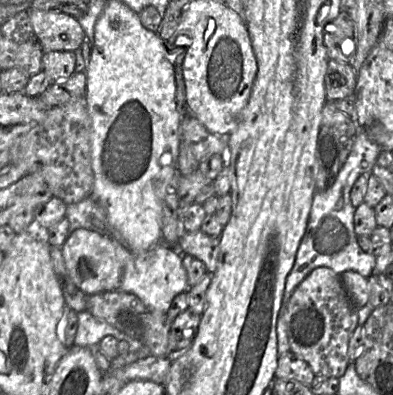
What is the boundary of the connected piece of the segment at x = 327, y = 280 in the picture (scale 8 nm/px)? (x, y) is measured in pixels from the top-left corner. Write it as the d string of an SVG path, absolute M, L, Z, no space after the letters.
M323 266L311 271L289 299L285 318L291 351L306 361L315 375L339 379L351 363L348 357L349 340L359 325L358 308L350 300L340 275L329 267Z

